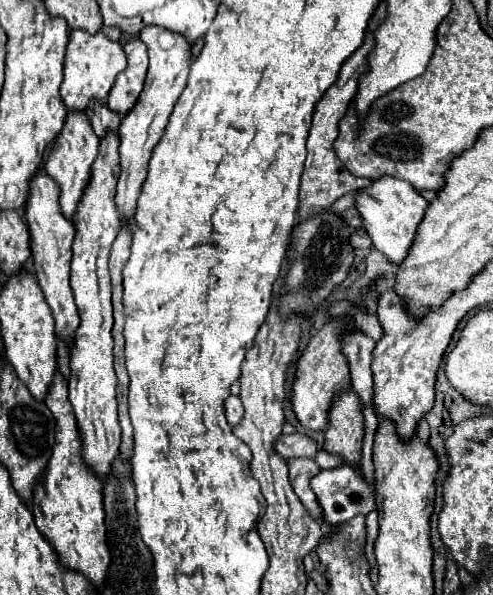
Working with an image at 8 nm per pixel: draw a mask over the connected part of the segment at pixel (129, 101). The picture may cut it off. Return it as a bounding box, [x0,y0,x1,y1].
[107,37,147,115]

